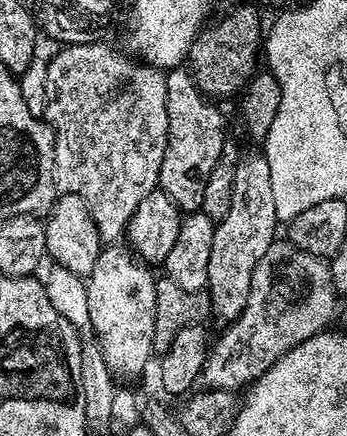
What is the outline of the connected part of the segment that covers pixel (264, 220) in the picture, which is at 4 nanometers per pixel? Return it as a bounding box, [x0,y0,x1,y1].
[207,152,280,326]

